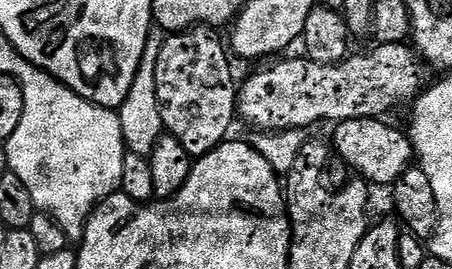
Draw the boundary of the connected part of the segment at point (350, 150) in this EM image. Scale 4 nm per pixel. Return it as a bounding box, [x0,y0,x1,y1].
[331,117,413,187]

